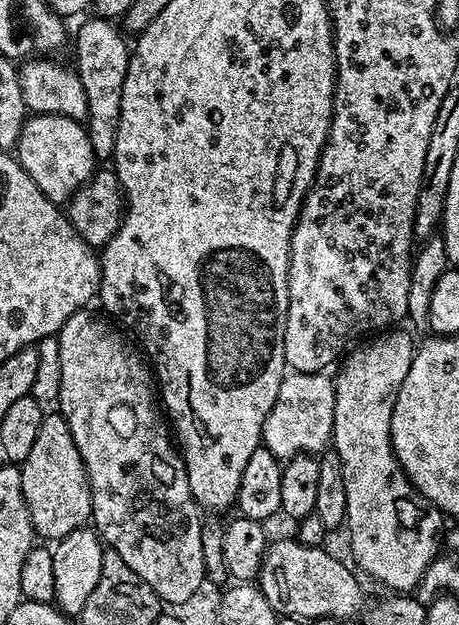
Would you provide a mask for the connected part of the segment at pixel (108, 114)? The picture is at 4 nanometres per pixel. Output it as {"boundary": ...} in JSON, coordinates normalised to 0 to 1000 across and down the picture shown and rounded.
{"boundary":[[[198,26],[198,30],[192,32],[190,37],[183,38],[181,43],[172,48],[172,56],[161,56],[159,70],[163,64],[163,99],[159,98],[161,110],[172,115],[172,126],[176,128],[176,134],[185,141],[185,160],[192,166],[192,186],[185,194],[185,200],[190,205],[190,216],[194,218],[194,224],[203,230],[203,243],[207,245],[209,254],[224,256],[224,253],[240,254],[251,243],[251,232],[255,230],[255,198],[259,197],[259,187],[264,186],[264,147],[272,141],[272,122],[277,120],[277,110],[281,109],[281,102],[285,101],[285,88],[288,82],[281,78],[281,67],[275,67],[268,62],[270,50],[261,46],[257,48],[253,37],[244,34],[240,29],[220,29],[214,26]]]}

